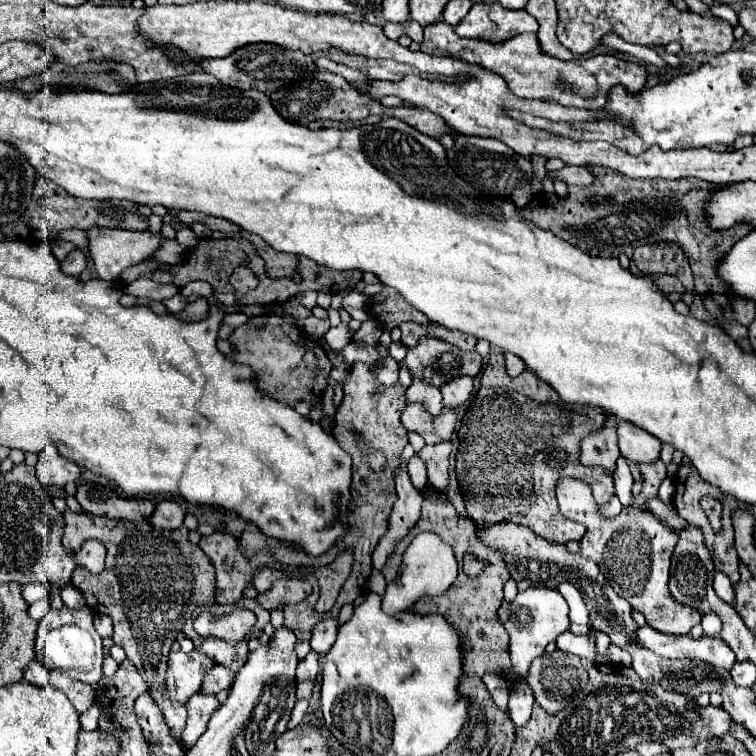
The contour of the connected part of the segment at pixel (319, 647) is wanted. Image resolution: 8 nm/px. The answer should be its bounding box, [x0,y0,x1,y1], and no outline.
[309,618,337,656]

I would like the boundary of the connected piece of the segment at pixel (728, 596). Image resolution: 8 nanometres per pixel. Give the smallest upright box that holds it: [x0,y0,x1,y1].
[713,572,735,604]

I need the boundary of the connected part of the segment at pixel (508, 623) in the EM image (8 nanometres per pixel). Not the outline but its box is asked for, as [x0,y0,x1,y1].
[497,586,569,679]

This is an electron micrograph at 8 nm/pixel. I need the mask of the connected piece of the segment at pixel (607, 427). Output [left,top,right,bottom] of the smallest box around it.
[581,416,619,472]

